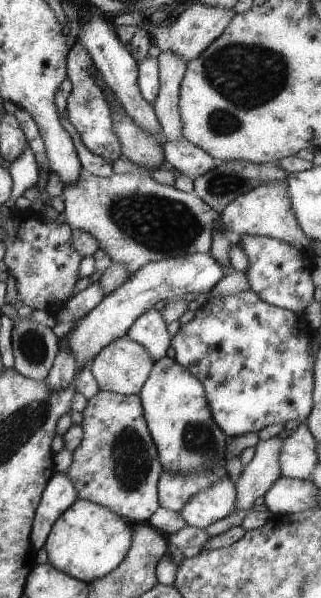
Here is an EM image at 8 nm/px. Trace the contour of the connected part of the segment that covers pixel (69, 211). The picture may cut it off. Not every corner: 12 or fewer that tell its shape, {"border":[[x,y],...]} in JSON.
{"border":[[150,171],[62,187],[71,229],[128,275],[207,254],[219,214]]}

